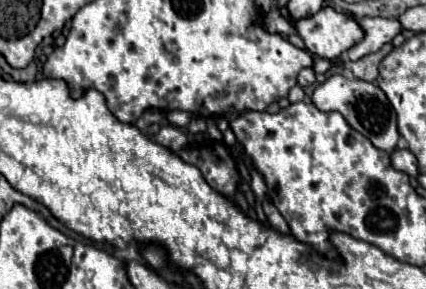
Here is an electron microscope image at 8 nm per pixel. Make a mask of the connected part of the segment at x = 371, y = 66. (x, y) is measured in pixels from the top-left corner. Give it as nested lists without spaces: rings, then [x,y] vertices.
[[[384,45],[380,51],[370,53],[370,55],[358,59],[358,61],[350,61],[347,54],[344,53],[342,57],[343,65],[348,71],[352,71],[352,75],[354,75],[356,79],[374,81],[374,79],[378,77],[378,63],[380,63],[390,51],[392,51],[392,45]]]

